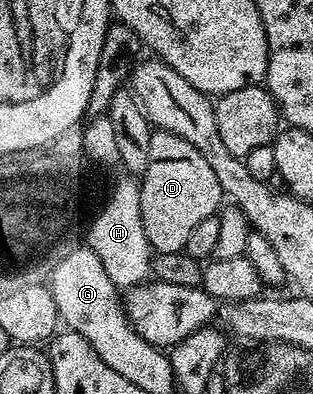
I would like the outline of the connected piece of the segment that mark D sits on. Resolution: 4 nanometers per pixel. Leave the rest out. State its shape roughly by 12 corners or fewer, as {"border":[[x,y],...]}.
{"border":[[151,132],[140,174],[155,254],[185,250],[224,194],[208,159]]}

